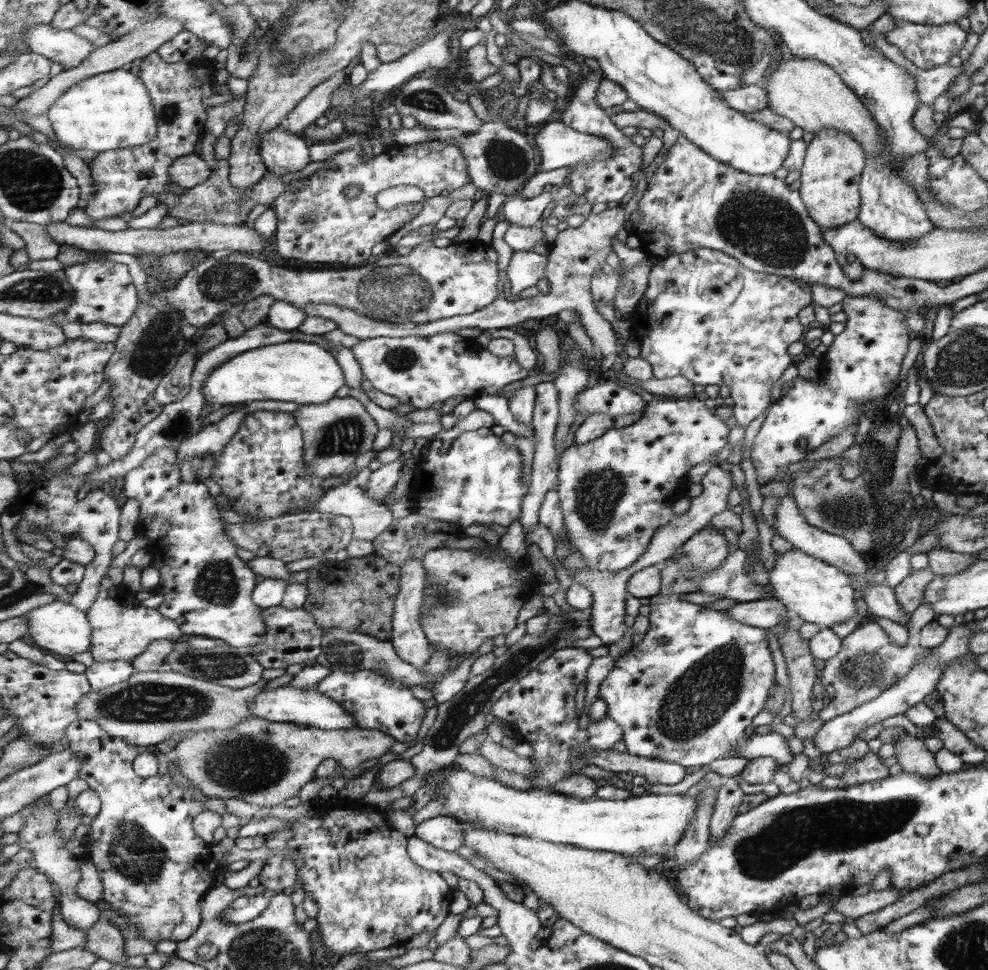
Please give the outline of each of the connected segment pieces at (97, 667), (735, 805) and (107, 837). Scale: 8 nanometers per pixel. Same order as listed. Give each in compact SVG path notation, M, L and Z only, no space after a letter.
M132 661L94 662L84 673L94 691L100 691L128 680L135 669Z
M728 777L726 784L717 789L714 812L708 825L709 841L720 840L725 836L732 821L738 816L744 795L734 777Z
M88 719L74 721L73 724L70 725L69 728L67 729L66 738L68 742L66 743L66 745L64 745L64 747L70 750L74 750L74 754L76 754L78 758L80 758L81 771L78 774L78 778L80 778L80 780L84 780L84 782L88 782L89 789L94 790L94 792L97 792L99 799L101 800L100 812L94 817L94 820L92 821L90 825L91 831L88 835L86 835L85 841L86 841L86 846L88 846L89 848L87 851L86 857L88 857L96 865L96 868L98 869L98 872L100 873L100 876L102 879L102 888L104 888L104 891L102 891L102 900L106 901L109 904L110 910L118 910L120 914L127 916L131 924L137 924L139 928L139 932L136 932L136 934L139 937L151 940L154 943L157 943L160 940L173 940L174 942L179 943L179 942L185 941L187 938L192 937L193 934L197 932L197 929L200 928L200 920L202 920L202 918L200 918L200 902L202 902L202 898L204 898L204 894L202 894L202 892L209 892L210 888L212 888L212 876L202 876L202 873L206 872L202 864L204 864L204 862L206 862L206 860L210 858L210 850L208 850L208 844L206 844L205 839L200 838L200 836L196 834L196 831L194 830L194 827L193 827L193 820L197 814L200 814L201 812L205 811L205 797L210 797L210 796L206 796L206 794L203 793L203 790L199 789L194 783L190 782L190 780L188 780L188 785L186 786L179 785L174 780L174 778L172 778L171 769L169 769L169 771L166 772L166 774L158 773L156 776L153 776L150 778L142 778L141 775L138 775L136 771L133 769L133 762L134 760L136 760L136 758L138 757L138 754L140 754L142 749L139 748L138 746L134 746L133 743L126 742L125 738L115 737L114 735L108 734L106 730L102 728L101 724L97 723L96 721L88 720Z

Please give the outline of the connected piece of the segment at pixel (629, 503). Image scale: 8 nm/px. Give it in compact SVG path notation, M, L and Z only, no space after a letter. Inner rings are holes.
M652 397L648 400L648 406L642 413L642 418L637 422L621 428L611 428L596 440L585 442L584 444L572 444L562 452L559 456L557 487L555 489L557 490L559 505L563 512L567 539L582 555L583 563L592 569L615 573L624 570L628 565L633 565L642 556L642 553L645 553L645 550L648 549L649 542L652 540L652 534L656 533L657 529L662 525L667 525L676 516L674 511L672 511L672 504L684 495L685 488L682 481L687 476L686 472L694 464L704 462L704 460L712 458L715 454L717 455L728 444L726 436L728 436L728 426L718 416L712 414L712 410L704 404L703 400Z

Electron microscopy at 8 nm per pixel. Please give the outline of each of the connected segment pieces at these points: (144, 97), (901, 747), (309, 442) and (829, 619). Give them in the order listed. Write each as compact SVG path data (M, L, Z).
M113 70L100 73L71 86L53 104L47 113L56 132L59 146L76 150L94 150L97 153L106 153L108 150L138 148L154 141L158 133L158 110L155 107L149 87L145 85L138 74L129 70Z
M900 735L896 739L895 743L893 740L891 742L892 744L895 744L896 747L895 757L898 759L897 764L904 772L919 774L928 778L935 777L936 775L942 773L936 765L934 753L926 747L926 744L922 739L918 739L914 735Z
M350 396L344 398L334 397L322 404L299 405L298 409L292 414L297 419L304 434L304 457L307 466L305 473L323 479L330 476L345 476L346 470L354 467L354 461L359 454L372 450L372 442L376 438L376 432L379 431L377 422L368 414L364 405Z
M794 547L791 551L779 554L772 572L769 573L769 584L773 597L792 613L805 622L817 625L820 629L830 628L852 617L856 617L856 599L858 590L851 583L847 574L838 567L822 559L814 558Z

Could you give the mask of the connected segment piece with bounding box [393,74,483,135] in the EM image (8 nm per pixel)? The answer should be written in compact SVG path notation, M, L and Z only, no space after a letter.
M431 74L412 77L404 83L400 94L394 98L394 106L400 115L413 116L418 125L434 128L438 131L457 129L466 135L472 135L482 129L482 120L478 118L467 101L454 99L454 95L446 91L446 87L438 83Z

